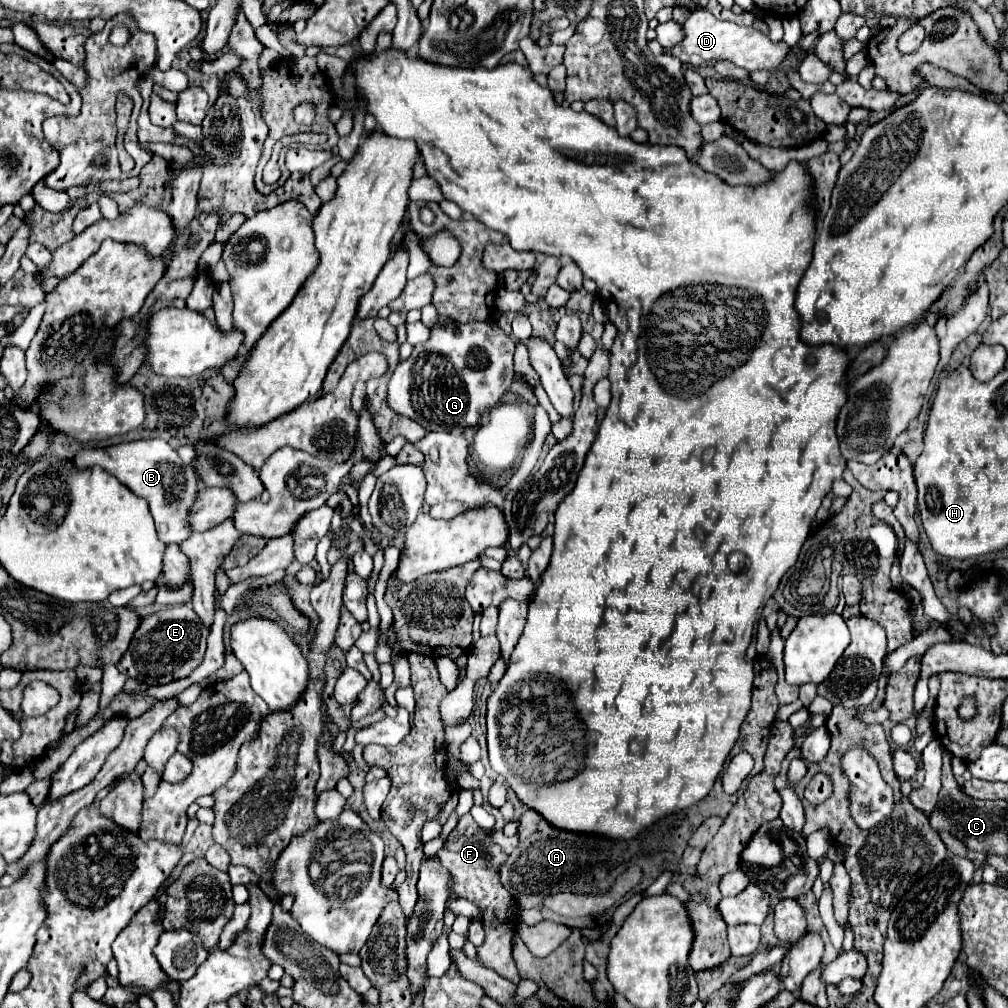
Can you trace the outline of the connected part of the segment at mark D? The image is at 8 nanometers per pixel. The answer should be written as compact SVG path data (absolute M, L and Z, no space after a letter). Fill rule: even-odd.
M708 10L692 12L690 18L684 22L684 30L686 30L686 38L680 44L676 44L670 52L682 62L694 64L694 66L714 66L718 60L730 60L736 66L746 68L748 72L752 70L776 72L784 64L790 52L790 46L784 40L772 42L768 34L762 34L760 30L738 26L726 20L718 20Z

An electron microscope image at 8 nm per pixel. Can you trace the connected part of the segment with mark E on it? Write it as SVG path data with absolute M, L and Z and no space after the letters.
M174 606L152 612L140 618L140 626L132 636L130 648L122 656L122 662L116 664L116 668L130 678L140 676L148 684L168 684L172 680L186 678L202 664L208 634L208 624L198 618L190 606Z

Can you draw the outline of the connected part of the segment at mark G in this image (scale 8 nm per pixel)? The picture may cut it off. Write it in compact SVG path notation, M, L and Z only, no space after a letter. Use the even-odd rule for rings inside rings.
M454 322L448 326L436 326L430 332L430 340L414 346L414 352L408 360L400 362L394 370L388 384L388 404L398 414L404 414L424 426L426 432L432 430L450 430L452 426L476 426L480 416L494 408L500 402L500 396L514 382L512 358L514 358L514 340L506 336L498 326L486 322Z

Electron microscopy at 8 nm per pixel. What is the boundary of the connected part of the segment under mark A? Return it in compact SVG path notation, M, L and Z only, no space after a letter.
M718 778L712 792L704 800L688 806L686 810L680 810L680 814L674 812L674 814L660 818L658 822L644 828L638 836L630 840L616 840L616 838L608 838L602 834L568 832L568 830L552 826L536 810L526 810L520 818L520 830L518 830L520 842L514 848L514 852L508 856L508 862L500 868L504 888L510 894L514 894L516 902L522 908L538 908L544 920L568 924L574 928L592 926L592 924L586 924L586 918L570 920L570 918L562 918L560 914L554 914L552 910L544 906L544 898L558 894L558 892L578 892L578 894L606 892L608 886L614 882L614 878L622 874L630 864L638 864L642 868L640 888L642 890L648 888L662 872L660 864L664 860L680 862L680 854L684 852L686 842L692 836L692 832L710 816L726 818L738 796L740 792L736 792L734 796L728 796L722 790L722 780Z

